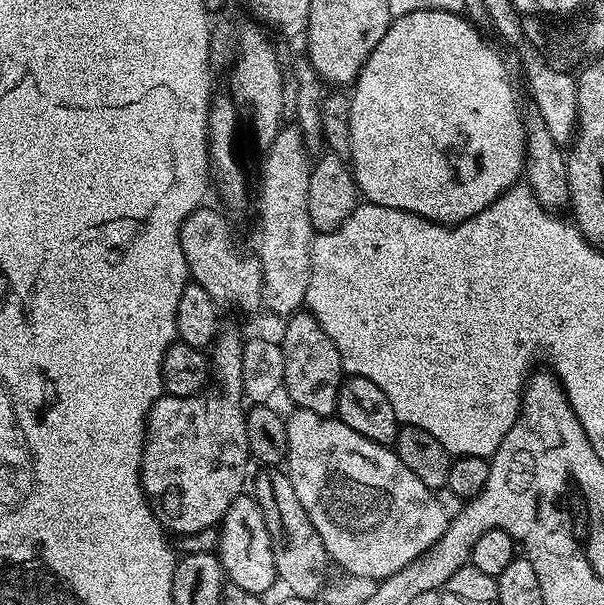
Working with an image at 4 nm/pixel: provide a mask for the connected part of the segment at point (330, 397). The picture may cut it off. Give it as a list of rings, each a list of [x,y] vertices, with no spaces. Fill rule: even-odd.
[[[300,309],[284,323],[287,324],[283,327],[281,346],[285,353],[285,395],[292,399],[295,407],[309,409],[309,413],[334,416],[337,412],[339,390],[345,378],[337,345],[333,345],[329,333],[321,329],[317,317],[310,310]]]

